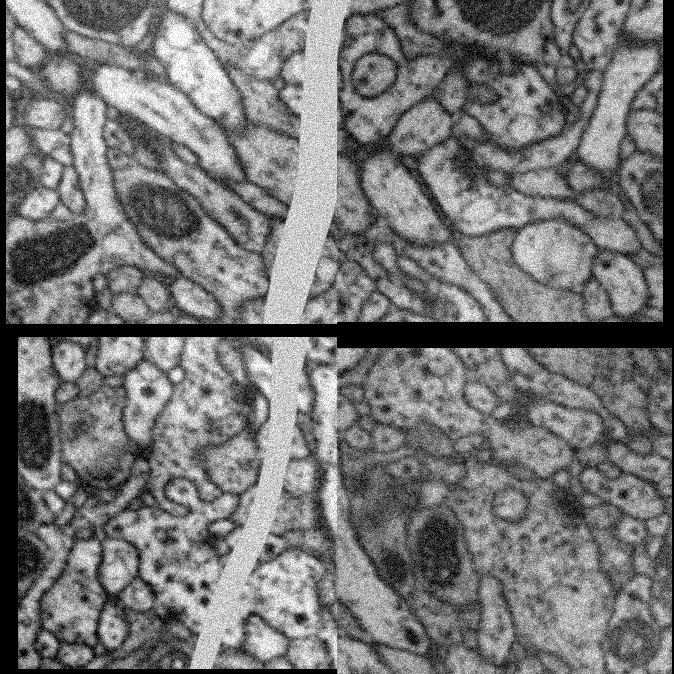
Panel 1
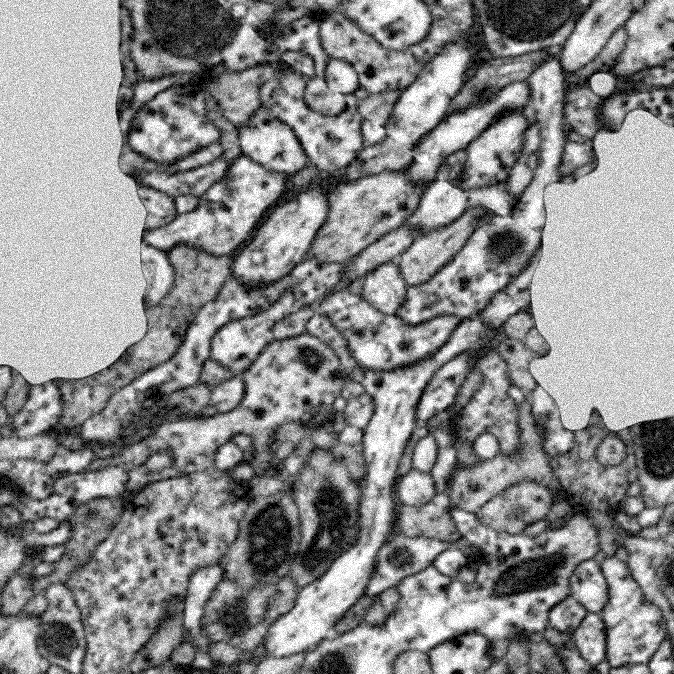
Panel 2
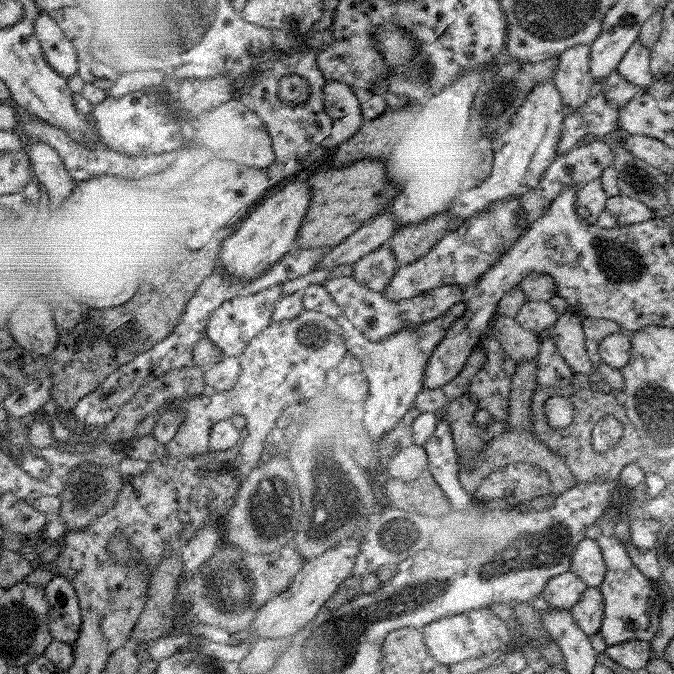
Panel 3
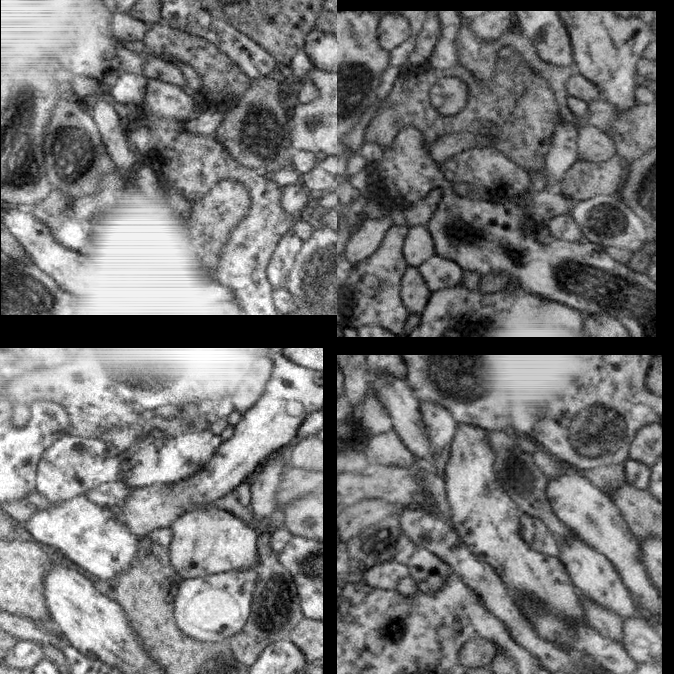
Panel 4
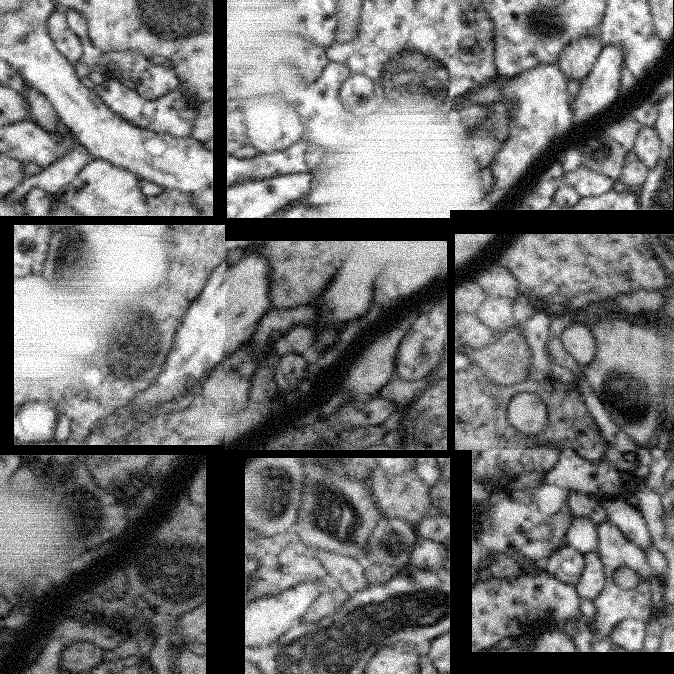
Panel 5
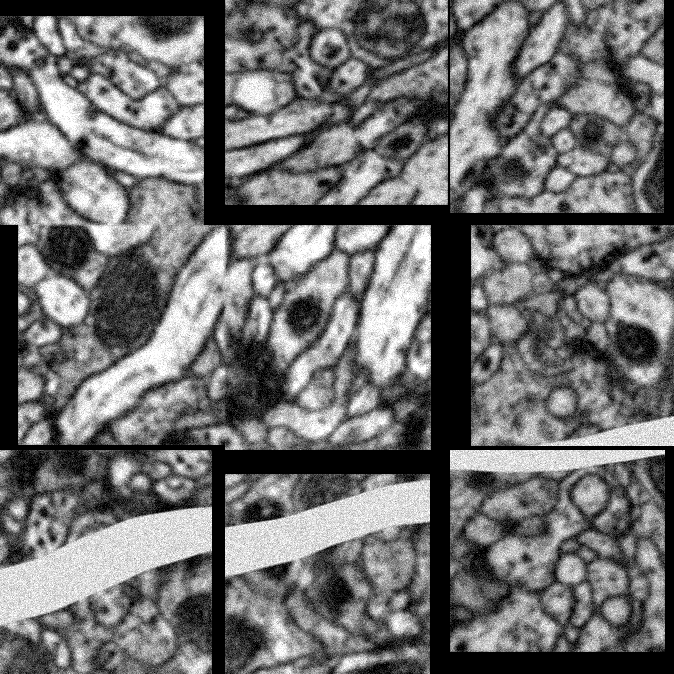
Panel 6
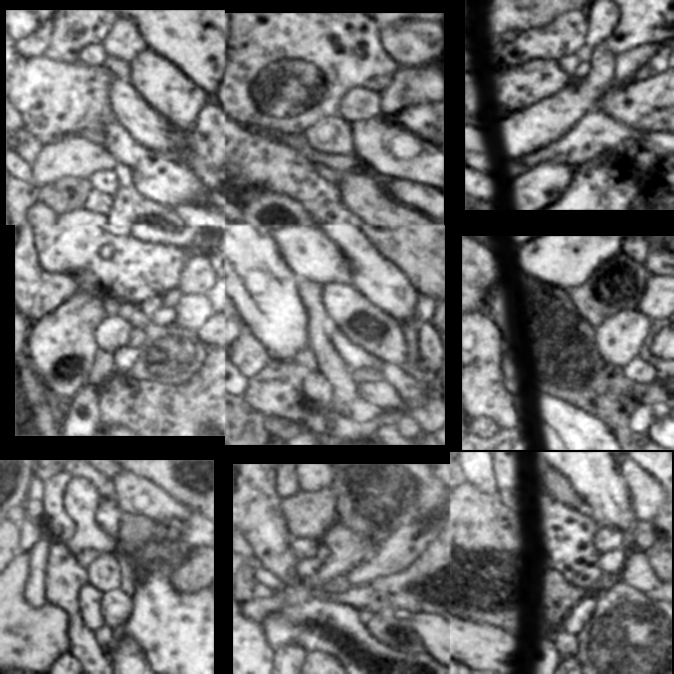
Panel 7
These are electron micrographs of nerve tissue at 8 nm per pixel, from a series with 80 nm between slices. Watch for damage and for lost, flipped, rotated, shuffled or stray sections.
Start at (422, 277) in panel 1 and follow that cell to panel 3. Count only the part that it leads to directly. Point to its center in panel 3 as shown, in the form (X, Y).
(233, 324)

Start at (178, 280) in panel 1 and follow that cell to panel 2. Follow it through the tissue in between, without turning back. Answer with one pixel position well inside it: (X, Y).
(396, 393)

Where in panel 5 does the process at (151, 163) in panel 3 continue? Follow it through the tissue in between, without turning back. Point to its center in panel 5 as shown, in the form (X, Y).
(53, 180)

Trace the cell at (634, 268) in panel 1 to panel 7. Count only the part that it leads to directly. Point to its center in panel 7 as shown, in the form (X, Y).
(619, 337)

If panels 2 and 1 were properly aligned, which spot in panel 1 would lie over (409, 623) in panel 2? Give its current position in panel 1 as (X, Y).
(312, 609)

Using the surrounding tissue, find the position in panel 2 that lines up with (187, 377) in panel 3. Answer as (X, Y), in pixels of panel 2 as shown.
(190, 400)

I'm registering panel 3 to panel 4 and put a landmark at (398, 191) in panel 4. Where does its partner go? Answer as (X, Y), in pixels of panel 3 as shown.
(606, 506)

